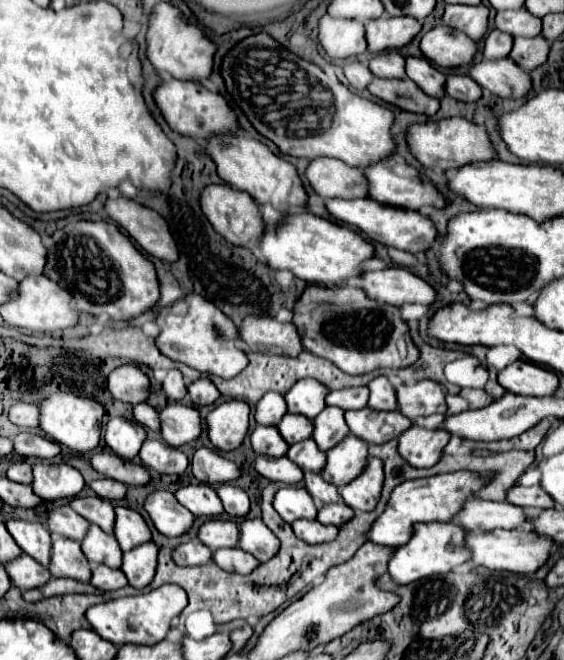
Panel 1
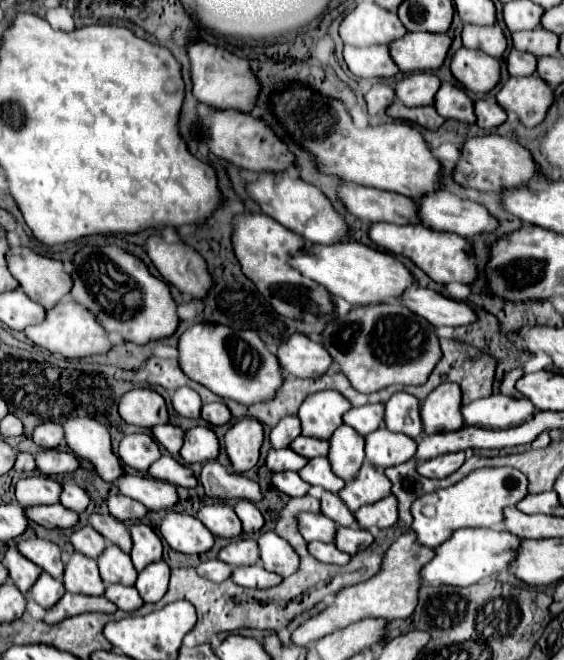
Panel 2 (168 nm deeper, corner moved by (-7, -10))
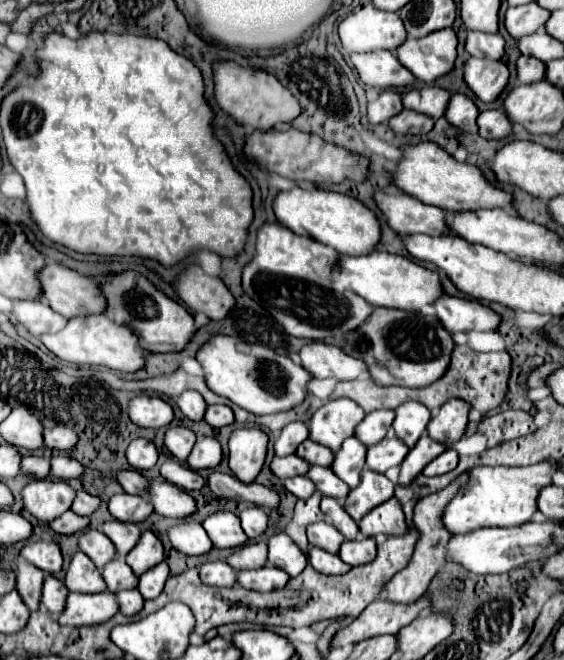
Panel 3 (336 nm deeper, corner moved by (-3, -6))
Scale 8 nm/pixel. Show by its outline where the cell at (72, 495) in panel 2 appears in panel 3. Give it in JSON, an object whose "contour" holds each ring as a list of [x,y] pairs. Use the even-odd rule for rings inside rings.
{"contour":[[[78,492],[78,494],[76,494],[76,500],[74,500],[74,504],[72,504],[72,512],[80,514],[80,516],[90,516],[92,512],[98,510],[100,502],[102,502],[102,500],[100,500],[98,496],[92,496],[92,494],[88,494],[88,492]]]}

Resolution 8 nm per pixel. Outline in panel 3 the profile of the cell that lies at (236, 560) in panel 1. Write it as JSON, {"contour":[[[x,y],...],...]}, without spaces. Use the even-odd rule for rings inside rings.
{"contour":[[[264,566],[258,570],[242,570],[238,572],[238,582],[248,588],[248,590],[256,590],[256,592],[272,592],[272,590],[280,590],[284,588],[284,584],[288,584],[290,576],[274,566]]]}

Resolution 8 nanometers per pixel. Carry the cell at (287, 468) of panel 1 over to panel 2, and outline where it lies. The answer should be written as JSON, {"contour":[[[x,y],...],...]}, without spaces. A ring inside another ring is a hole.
{"contour":[[[276,472],[272,474],[272,484],[288,494],[288,496],[306,496],[308,494],[308,484],[298,476],[298,472]]]}

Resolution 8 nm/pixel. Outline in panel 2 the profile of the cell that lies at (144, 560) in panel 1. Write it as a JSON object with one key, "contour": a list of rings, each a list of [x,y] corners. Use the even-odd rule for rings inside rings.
{"contour":[[[158,560],[154,564],[148,564],[142,572],[138,572],[138,580],[134,586],[138,588],[144,602],[158,602],[168,590],[168,576],[168,564],[164,560]]]}

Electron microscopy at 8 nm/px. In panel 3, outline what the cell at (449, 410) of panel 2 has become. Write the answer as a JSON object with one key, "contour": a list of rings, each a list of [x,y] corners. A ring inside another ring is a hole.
{"contour":[[[448,400],[430,420],[428,436],[446,448],[450,448],[456,440],[462,438],[468,424],[470,404],[464,400]]]}

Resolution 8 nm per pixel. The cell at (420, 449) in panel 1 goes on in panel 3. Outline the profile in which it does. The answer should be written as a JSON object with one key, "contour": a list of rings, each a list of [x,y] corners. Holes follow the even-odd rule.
{"contour":[[[448,448],[448,450],[444,450],[438,458],[434,458],[434,460],[424,468],[422,474],[424,474],[424,476],[442,476],[442,474],[454,470],[456,466],[458,466],[458,452],[452,450],[452,448]]]}

